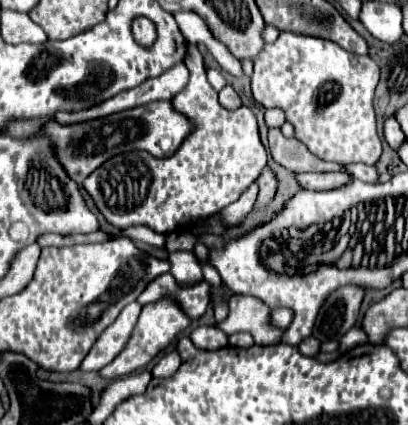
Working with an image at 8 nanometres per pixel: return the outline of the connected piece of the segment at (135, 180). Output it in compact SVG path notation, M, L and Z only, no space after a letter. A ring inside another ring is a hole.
M188 45L188 55L184 63L190 69L190 83L186 85L182 93L178 93L172 99L172 105L176 111L184 113L186 117L194 121L194 131L186 137L180 149L174 155L164 157L164 159L156 159L146 151L122 153L122 155L108 159L102 167L92 171L84 181L84 189L92 195L96 207L116 227L148 225L154 231L168 233L168 231L194 225L196 221L206 219L214 215L216 211L222 211L228 203L234 203L244 193L244 187L248 187L254 181L254 177L258 177L262 167L266 165L268 153L260 141L258 121L252 109L244 105L240 109L228 111L218 103L216 91L206 81L206 67L204 67L202 55L196 45Z

